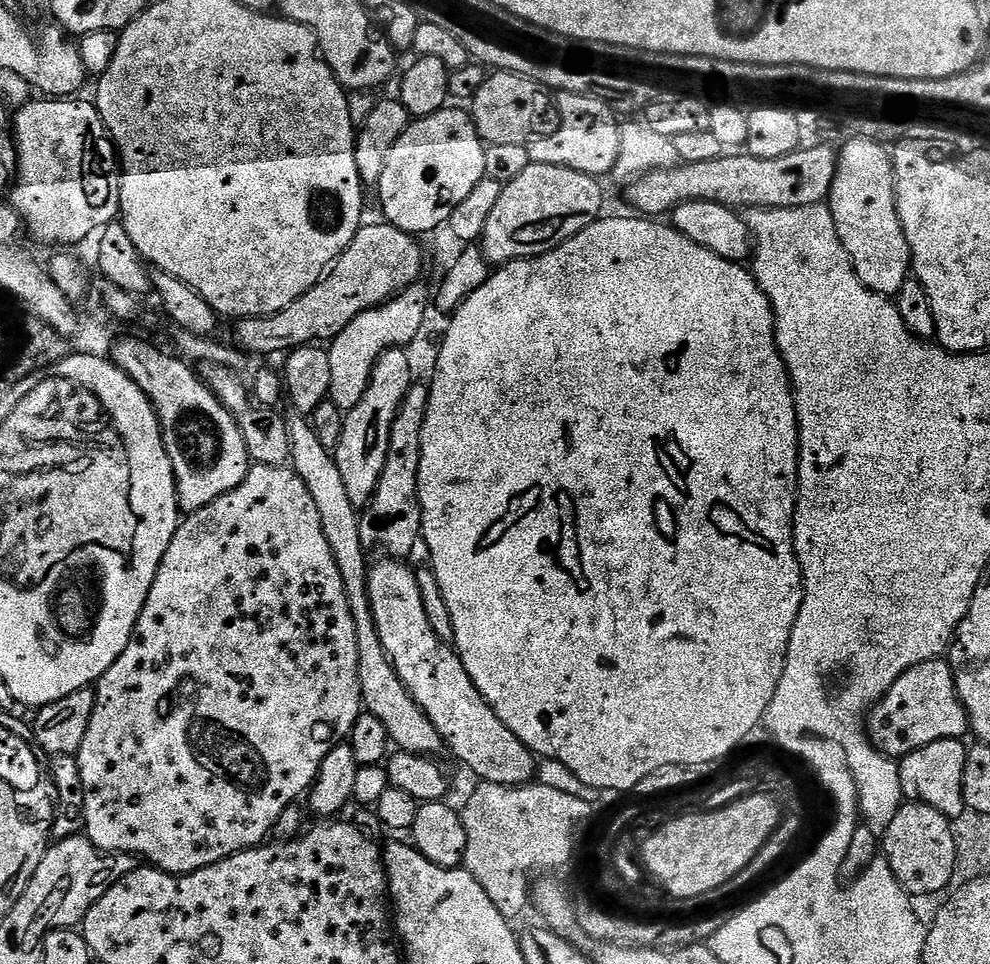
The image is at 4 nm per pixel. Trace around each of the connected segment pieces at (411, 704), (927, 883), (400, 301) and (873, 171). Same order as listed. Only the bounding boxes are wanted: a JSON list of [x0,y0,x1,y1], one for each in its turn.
[[286,410,445,757],[882,802,956,896],[326,282,430,414],[827,140,912,297]]

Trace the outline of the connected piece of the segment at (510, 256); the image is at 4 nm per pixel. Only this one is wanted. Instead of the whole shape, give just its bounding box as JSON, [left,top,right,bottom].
[482,164,604,266]

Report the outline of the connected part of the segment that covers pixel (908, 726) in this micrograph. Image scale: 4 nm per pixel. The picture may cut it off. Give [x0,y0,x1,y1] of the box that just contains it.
[866,659,969,758]

